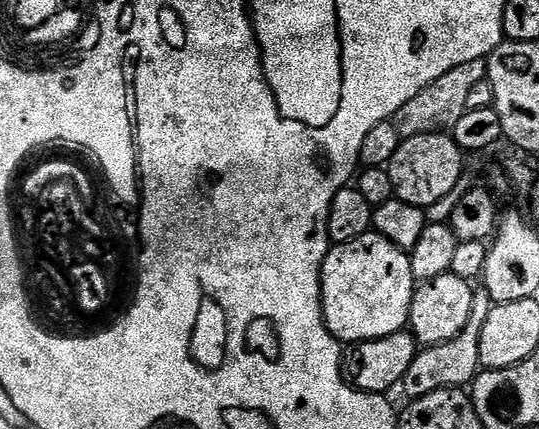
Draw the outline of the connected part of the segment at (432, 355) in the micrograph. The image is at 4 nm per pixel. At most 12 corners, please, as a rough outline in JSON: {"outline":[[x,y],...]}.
{"outline":[[475,290],[468,325],[423,346],[400,391],[413,401],[473,384],[492,300]]}

